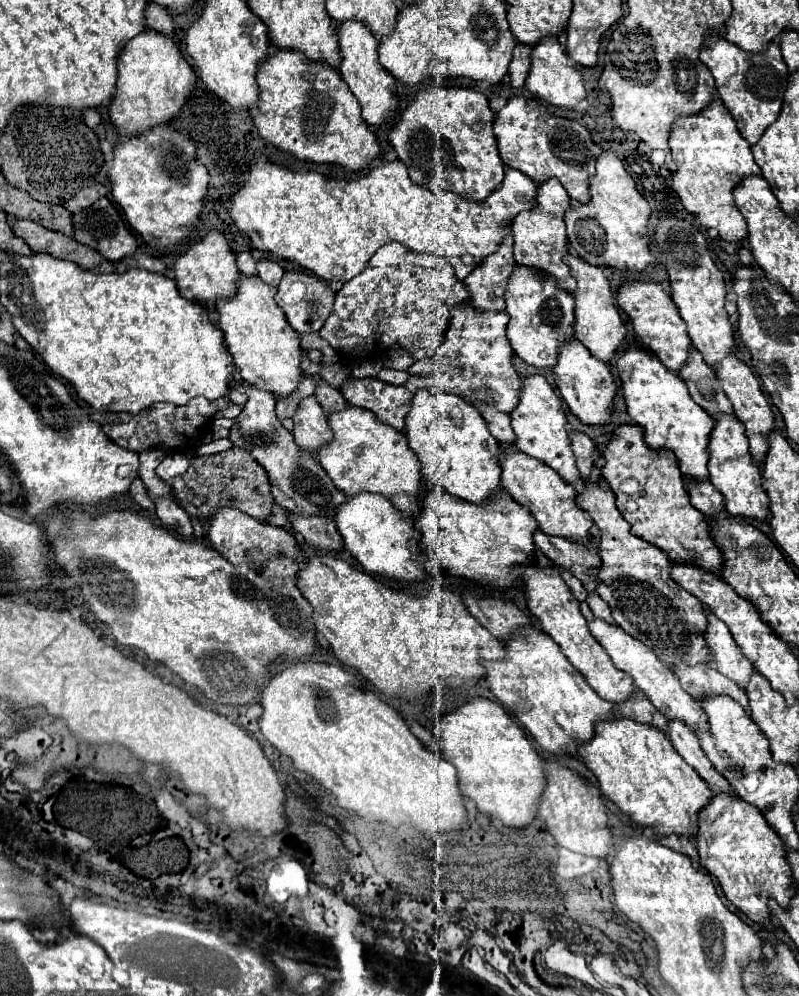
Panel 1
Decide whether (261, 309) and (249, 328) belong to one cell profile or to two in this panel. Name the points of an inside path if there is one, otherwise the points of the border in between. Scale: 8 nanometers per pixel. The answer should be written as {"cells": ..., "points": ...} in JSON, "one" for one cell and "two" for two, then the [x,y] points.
{"cells":"one","points":[[255,326]]}

